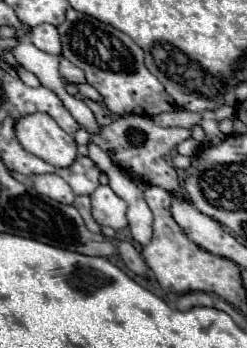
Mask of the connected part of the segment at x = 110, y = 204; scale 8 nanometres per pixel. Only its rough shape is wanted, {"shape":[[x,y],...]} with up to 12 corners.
{"shape":[[109,186],[91,194],[101,226],[127,226],[127,204]]}

